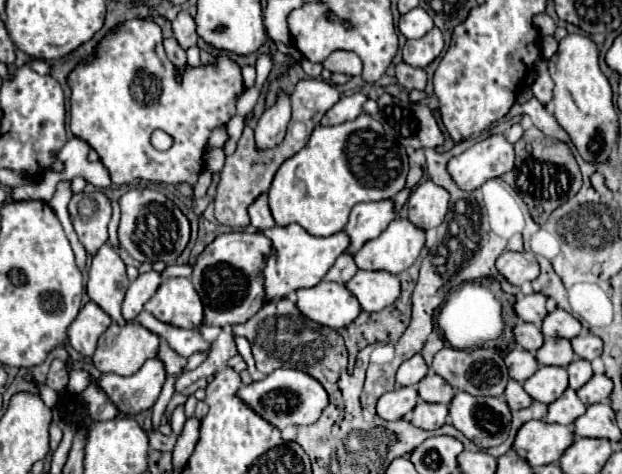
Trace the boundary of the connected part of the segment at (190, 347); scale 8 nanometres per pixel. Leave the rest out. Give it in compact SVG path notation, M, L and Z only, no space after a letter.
M140 312L138 318L134 318L132 322L138 322L142 326L146 326L146 330L158 334L160 338L164 338L170 348L174 352L178 352L180 356L192 356L194 352L202 352L208 350L208 342L202 340L200 330L182 330L182 328L174 328L170 324L160 322L158 318L154 318L150 312Z

